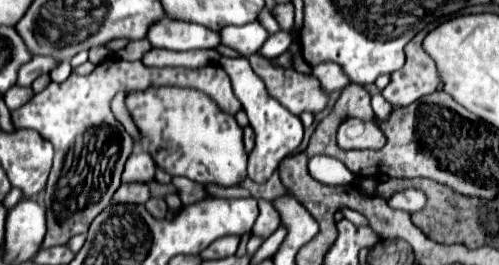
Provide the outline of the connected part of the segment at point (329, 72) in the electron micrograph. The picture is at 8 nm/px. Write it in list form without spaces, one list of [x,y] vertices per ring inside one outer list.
[[[322,63],[322,65],[312,67],[312,75],[320,81],[320,85],[326,93],[340,91],[346,83],[350,83],[348,77],[344,75],[344,71],[334,63]]]

